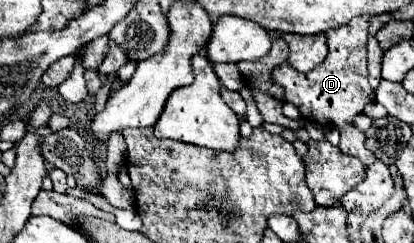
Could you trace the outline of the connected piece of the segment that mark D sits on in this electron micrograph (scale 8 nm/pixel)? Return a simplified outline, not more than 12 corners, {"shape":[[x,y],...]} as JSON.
{"shape":[[371,16],[327,32],[311,72],[275,66],[283,102],[337,126],[357,150],[351,120],[375,100],[367,82]]}

